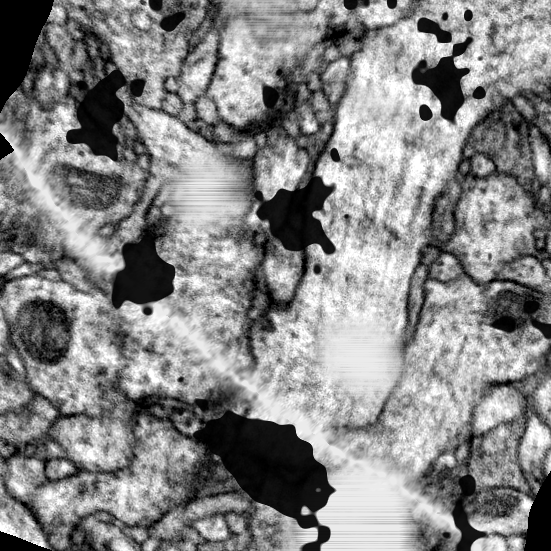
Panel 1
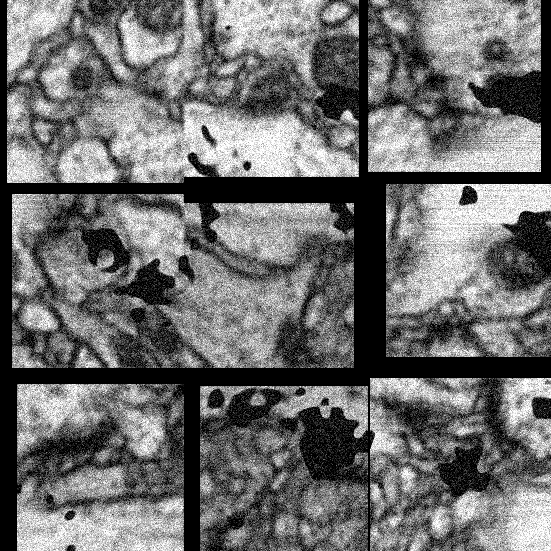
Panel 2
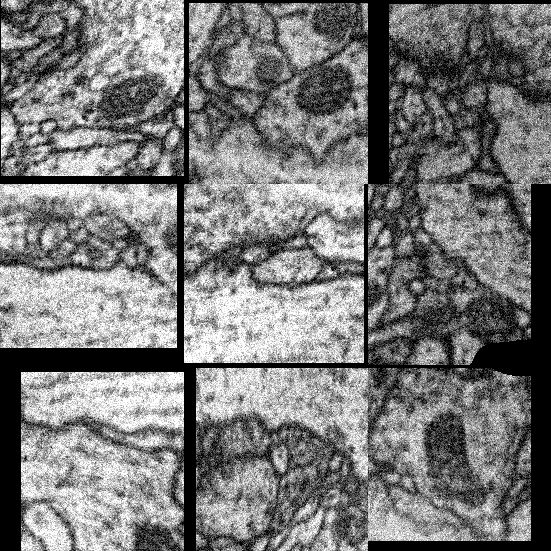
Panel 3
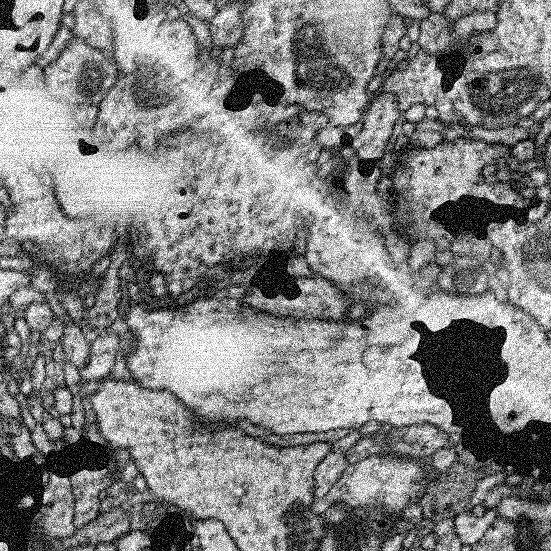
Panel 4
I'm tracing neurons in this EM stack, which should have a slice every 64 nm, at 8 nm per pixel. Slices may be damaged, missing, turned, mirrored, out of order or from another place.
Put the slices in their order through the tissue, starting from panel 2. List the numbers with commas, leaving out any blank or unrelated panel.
2, 4, 3, 1

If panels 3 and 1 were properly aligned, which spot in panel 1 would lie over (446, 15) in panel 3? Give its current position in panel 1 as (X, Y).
(151, 449)

